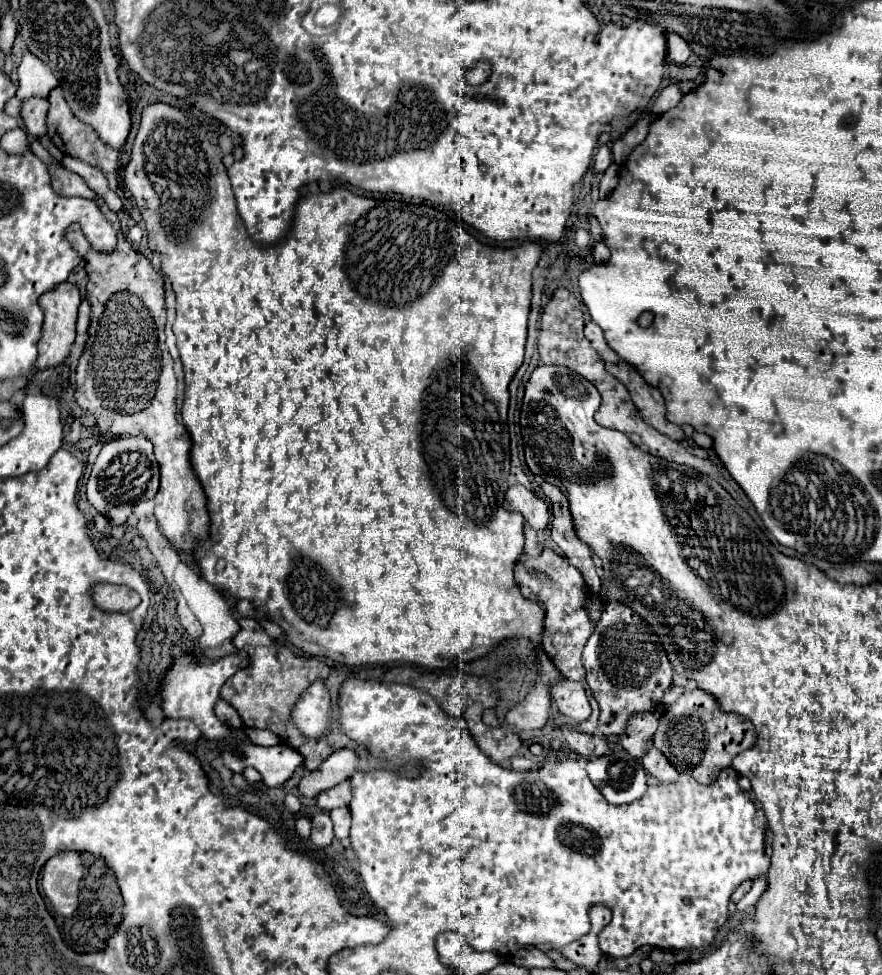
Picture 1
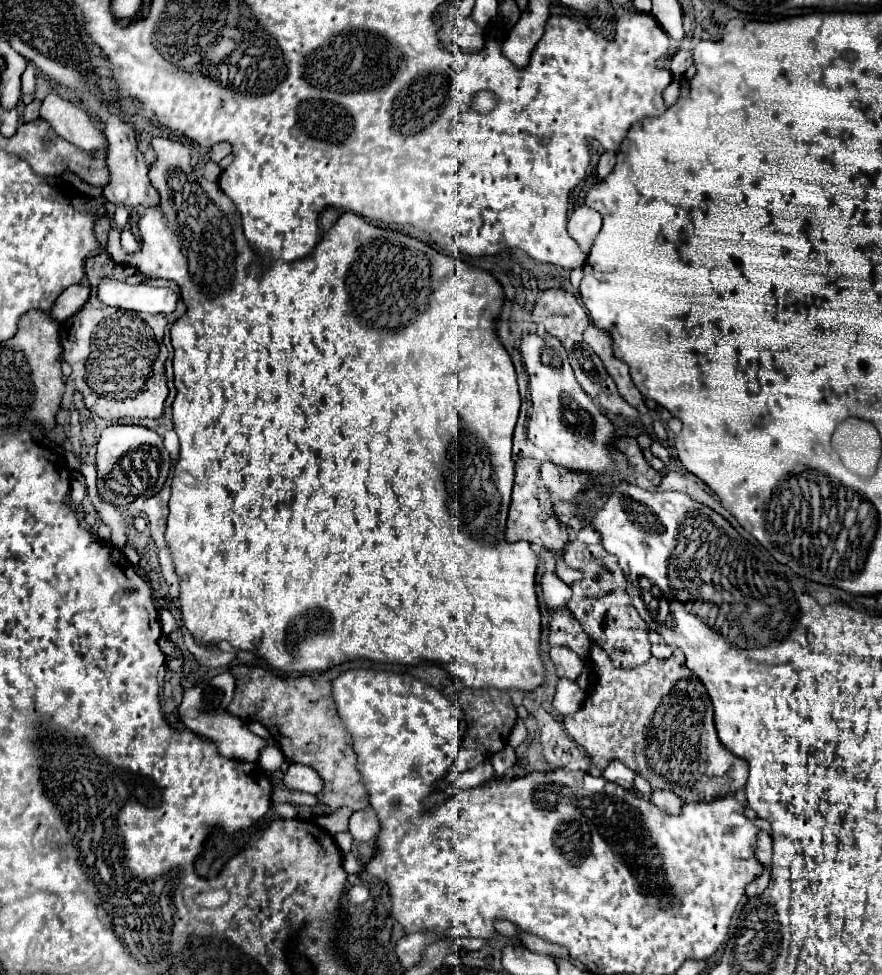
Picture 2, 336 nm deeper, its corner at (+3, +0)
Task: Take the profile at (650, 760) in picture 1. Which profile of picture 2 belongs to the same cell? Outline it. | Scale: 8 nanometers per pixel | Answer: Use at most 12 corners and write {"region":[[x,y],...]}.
{"region":[[652,792],[650,798],[668,814],[682,812],[682,800],[674,792]]}

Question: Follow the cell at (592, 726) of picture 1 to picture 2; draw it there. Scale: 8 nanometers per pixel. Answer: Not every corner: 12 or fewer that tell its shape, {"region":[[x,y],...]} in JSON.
{"region":[[552,648],[560,678],[574,682],[584,660],[568,648]]}

